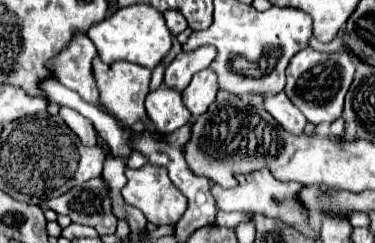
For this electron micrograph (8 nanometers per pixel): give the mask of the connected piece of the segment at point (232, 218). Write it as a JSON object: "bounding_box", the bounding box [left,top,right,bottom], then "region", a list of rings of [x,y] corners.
{"bounding_box":[215,211,251,227],"region":[[[217,211],[217,219],[215,225],[221,227],[237,227],[241,221],[251,219],[251,215],[241,215],[241,213],[225,213],[225,211]]]}

